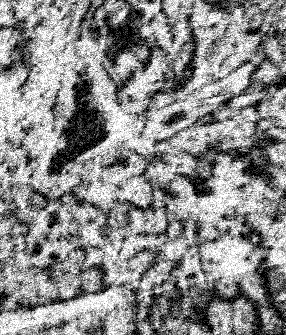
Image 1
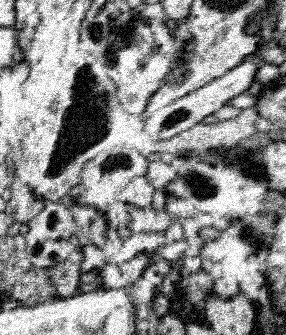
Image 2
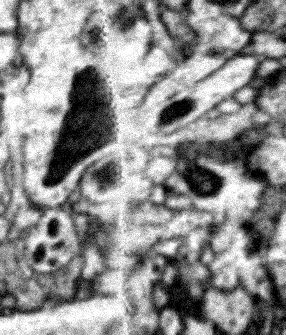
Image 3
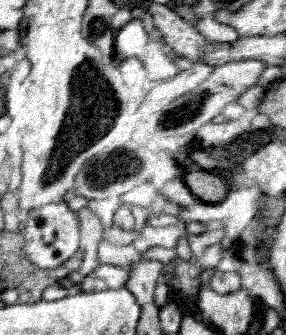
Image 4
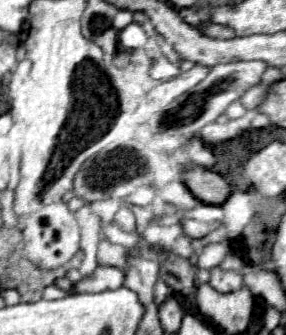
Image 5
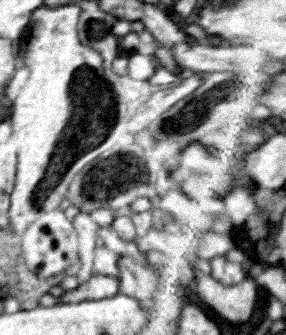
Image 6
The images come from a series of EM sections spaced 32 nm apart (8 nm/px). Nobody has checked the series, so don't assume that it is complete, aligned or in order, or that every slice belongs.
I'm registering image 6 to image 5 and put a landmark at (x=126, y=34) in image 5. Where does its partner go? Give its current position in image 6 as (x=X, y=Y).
(x=123, y=42)

